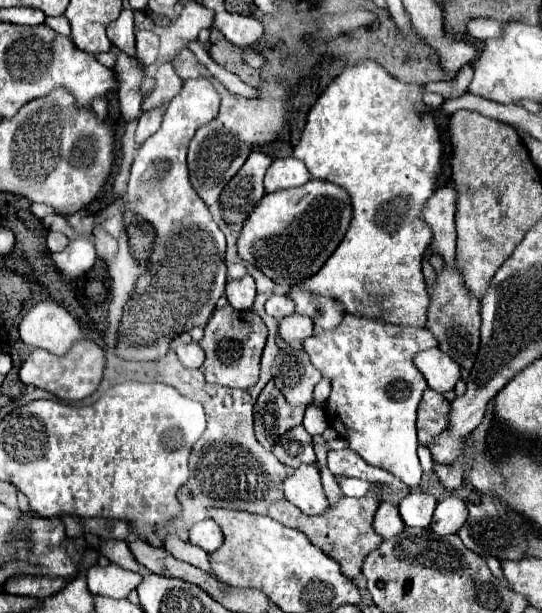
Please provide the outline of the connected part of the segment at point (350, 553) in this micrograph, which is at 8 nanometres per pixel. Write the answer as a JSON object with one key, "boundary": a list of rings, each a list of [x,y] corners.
{"boundary":[[[372,484],[366,496],[362,496],[362,498],[342,496],[336,504],[330,504],[328,510],[324,510],[318,516],[308,516],[308,514],[300,512],[288,500],[276,500],[276,502],[272,502],[270,508],[268,508],[268,516],[274,518],[274,520],[278,520],[280,524],[284,524],[288,528],[296,528],[302,534],[306,534],[306,538],[316,548],[320,548],[328,558],[336,560],[340,564],[340,570],[344,572],[344,576],[352,580],[352,578],[356,578],[362,572],[364,558],[372,550],[376,550],[376,546],[380,546],[380,542],[382,542],[382,538],[376,534],[376,530],[372,526],[374,514],[378,510],[380,502],[382,502],[380,486],[378,484]]]}

